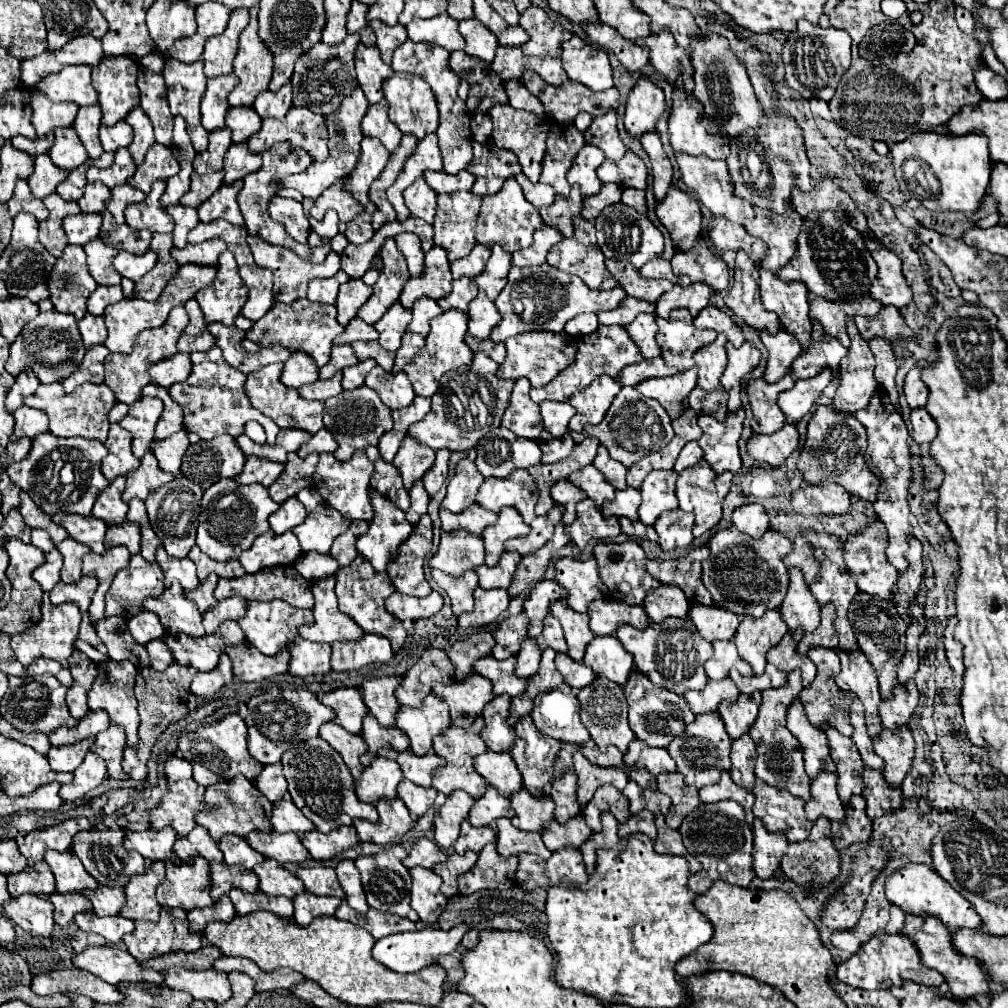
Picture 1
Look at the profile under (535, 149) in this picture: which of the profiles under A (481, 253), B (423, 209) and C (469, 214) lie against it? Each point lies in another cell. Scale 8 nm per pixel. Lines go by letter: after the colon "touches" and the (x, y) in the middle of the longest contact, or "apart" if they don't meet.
A: apart
B: apart
C: apart

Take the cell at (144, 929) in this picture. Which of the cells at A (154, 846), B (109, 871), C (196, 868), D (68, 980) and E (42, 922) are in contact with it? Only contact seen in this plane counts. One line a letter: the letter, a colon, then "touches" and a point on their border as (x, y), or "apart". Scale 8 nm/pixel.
A: apart
B: apart
C: touches (174, 907)
D: apart
E: apart

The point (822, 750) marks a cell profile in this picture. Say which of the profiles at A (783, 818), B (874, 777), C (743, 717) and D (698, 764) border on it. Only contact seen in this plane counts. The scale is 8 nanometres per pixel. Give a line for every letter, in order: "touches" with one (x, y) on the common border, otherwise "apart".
A: apart
B: apart
C: apart
D: apart

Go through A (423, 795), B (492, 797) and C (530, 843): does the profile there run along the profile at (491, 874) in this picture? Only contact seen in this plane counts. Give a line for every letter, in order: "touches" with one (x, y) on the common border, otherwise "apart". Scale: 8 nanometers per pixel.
A: apart
B: apart
C: touches (503, 855)

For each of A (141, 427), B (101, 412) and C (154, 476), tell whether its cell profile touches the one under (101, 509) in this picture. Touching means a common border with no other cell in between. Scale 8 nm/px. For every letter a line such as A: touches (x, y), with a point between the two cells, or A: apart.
A: apart
B: apart
C: touches (123, 490)

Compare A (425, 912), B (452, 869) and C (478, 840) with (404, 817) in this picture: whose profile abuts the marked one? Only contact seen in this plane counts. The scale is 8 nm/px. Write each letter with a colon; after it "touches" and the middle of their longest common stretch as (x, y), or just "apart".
A: apart
B: apart
C: apart

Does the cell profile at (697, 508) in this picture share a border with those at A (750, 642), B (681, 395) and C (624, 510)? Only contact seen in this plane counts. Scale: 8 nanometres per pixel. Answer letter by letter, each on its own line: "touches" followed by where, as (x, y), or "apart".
A: apart
B: apart
C: apart

